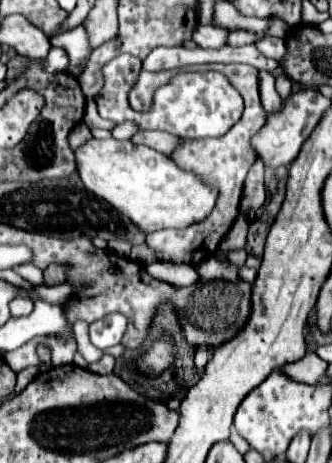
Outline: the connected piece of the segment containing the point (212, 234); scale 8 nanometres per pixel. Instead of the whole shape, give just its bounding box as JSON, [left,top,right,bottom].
[146,64,266,266]

